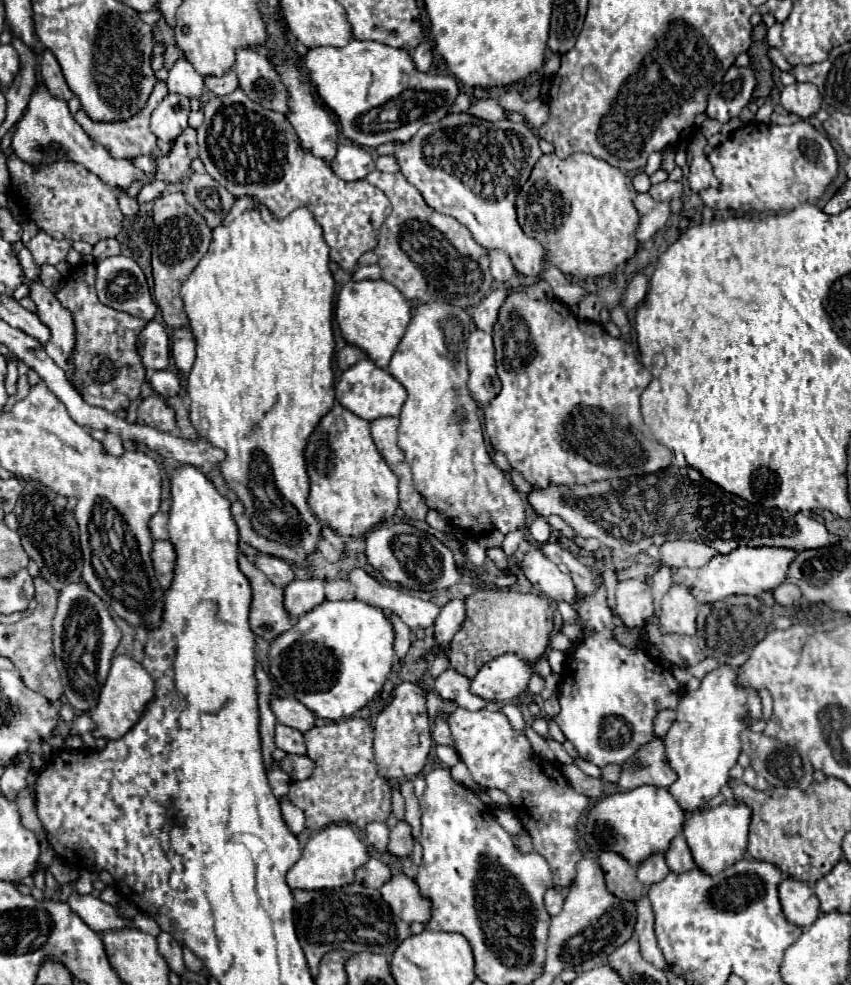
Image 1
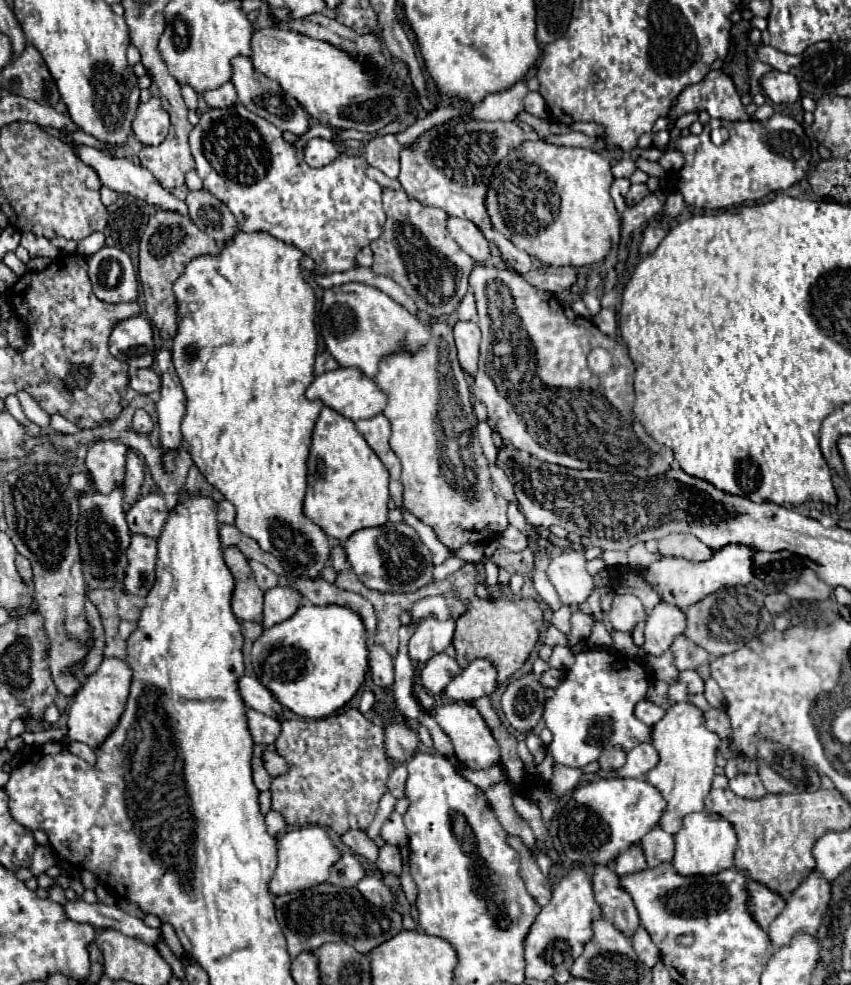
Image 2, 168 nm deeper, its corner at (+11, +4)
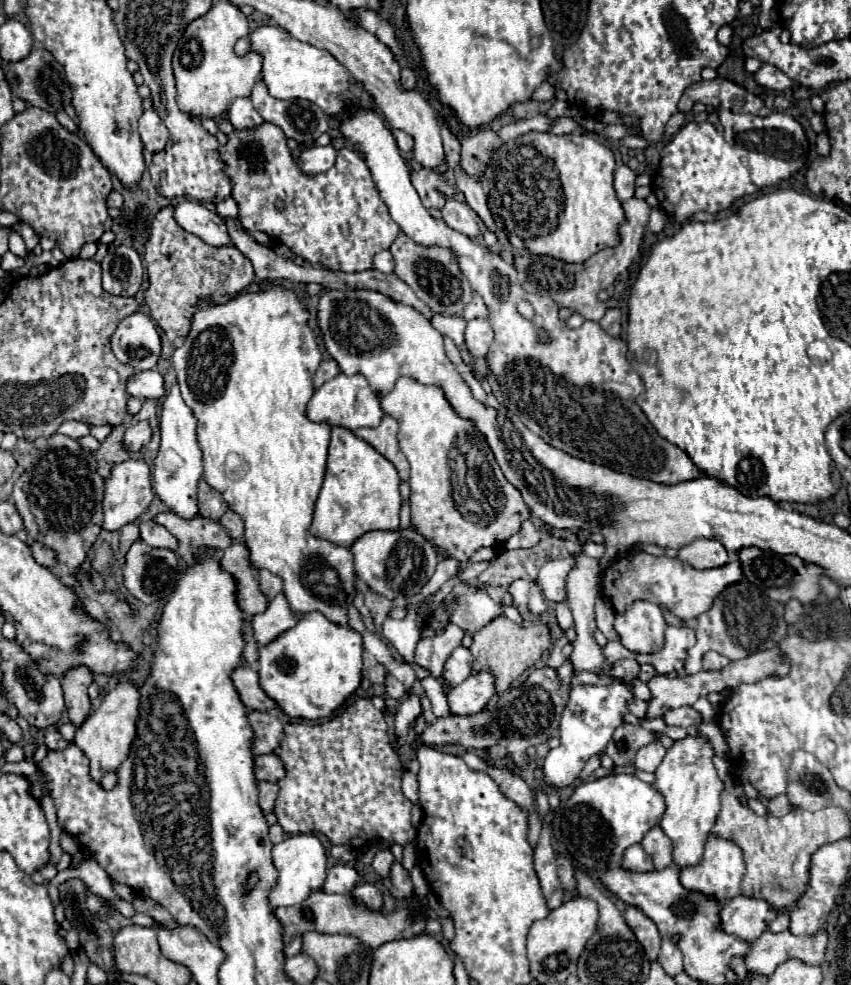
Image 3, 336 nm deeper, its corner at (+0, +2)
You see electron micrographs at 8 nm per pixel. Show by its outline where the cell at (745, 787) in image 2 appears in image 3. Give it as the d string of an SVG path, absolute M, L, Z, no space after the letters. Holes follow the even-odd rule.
M781 794L781 796L775 796L767 802L767 810L771 816L785 816L791 810L791 804L789 804L787 796Z

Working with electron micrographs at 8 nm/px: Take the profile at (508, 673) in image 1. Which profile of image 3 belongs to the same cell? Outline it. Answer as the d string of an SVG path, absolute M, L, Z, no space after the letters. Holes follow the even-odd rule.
M489 672L471 674L465 682L451 688L447 702L451 714L475 714L483 710L489 698L495 694L493 676Z

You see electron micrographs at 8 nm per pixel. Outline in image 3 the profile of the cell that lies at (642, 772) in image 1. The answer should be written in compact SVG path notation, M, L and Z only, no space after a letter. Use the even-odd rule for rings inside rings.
M651 742L647 746L643 746L637 756L635 756L635 766L639 770L645 770L645 772L655 772L657 766L661 764L663 756L665 756L665 746L661 742Z

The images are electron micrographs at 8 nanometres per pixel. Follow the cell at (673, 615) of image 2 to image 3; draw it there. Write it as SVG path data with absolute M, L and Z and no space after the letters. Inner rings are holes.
M669 626L665 630L665 646L657 654L639 654L635 656L639 664L653 664L657 674L671 674L675 672L679 678L685 674L685 658L687 650L695 644L695 630L693 628L675 628Z

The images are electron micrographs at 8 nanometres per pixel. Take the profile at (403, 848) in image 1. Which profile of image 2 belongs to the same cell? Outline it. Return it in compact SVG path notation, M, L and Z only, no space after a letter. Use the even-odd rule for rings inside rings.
M384 844L380 848L380 856L376 860L376 866L382 872L392 872L392 874L400 874L402 870L402 856L400 856L400 848L396 844Z

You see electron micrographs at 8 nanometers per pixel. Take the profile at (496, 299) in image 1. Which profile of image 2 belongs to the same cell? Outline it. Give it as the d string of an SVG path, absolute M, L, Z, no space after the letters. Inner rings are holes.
M472 290L466 292L466 296L462 298L462 304L458 308L458 318L460 320L468 320L468 322L478 322L478 314L476 314L476 300Z

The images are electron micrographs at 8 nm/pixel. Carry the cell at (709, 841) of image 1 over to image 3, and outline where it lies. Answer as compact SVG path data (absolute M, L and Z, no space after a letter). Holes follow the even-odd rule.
M709 834L707 842L705 842L705 854L703 854L701 864L693 866L693 868L683 868L681 870L681 884L687 890L701 892L705 896L713 896L715 900L719 900L723 904L723 902L741 894L743 874L745 874L745 862L743 862L741 848L735 842L729 842L729 840Z

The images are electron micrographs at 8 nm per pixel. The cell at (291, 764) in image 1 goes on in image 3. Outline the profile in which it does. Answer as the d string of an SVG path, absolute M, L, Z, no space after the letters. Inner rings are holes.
M263 754L255 758L255 780L257 782L277 782L285 776L285 766L279 756L275 754Z

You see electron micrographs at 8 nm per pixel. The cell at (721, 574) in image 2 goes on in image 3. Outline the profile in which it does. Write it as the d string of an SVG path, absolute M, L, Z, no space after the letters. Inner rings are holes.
M627 552L605 568L603 594L611 600L617 614L627 610L635 600L651 600L661 608L671 610L681 620L693 620L699 614L707 612L707 608L711 608L715 596L725 586L735 584L741 578L743 572L739 562L729 562L721 568L711 568L711 570L695 570L691 566L685 566L677 558L667 558L667 556L657 558L645 552Z

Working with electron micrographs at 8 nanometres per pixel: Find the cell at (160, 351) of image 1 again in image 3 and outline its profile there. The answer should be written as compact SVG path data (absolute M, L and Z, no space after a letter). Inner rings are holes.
M141 312L127 316L111 336L111 348L119 362L135 370L155 368L161 354L161 338L155 322Z

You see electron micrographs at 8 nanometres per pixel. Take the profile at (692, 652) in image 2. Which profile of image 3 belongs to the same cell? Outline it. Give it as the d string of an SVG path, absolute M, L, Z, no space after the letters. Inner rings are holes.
M707 652L703 656L703 670L719 670L719 668L725 668L731 660L721 656L719 652Z

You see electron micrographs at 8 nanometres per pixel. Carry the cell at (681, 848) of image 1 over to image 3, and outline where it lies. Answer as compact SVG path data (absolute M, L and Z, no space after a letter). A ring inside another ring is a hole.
M653 826L645 838L641 840L641 846L643 850L653 858L653 864L655 864L655 870L663 870L667 866L673 864L673 846L671 846L671 840L665 836L665 832L659 828L659 826Z

